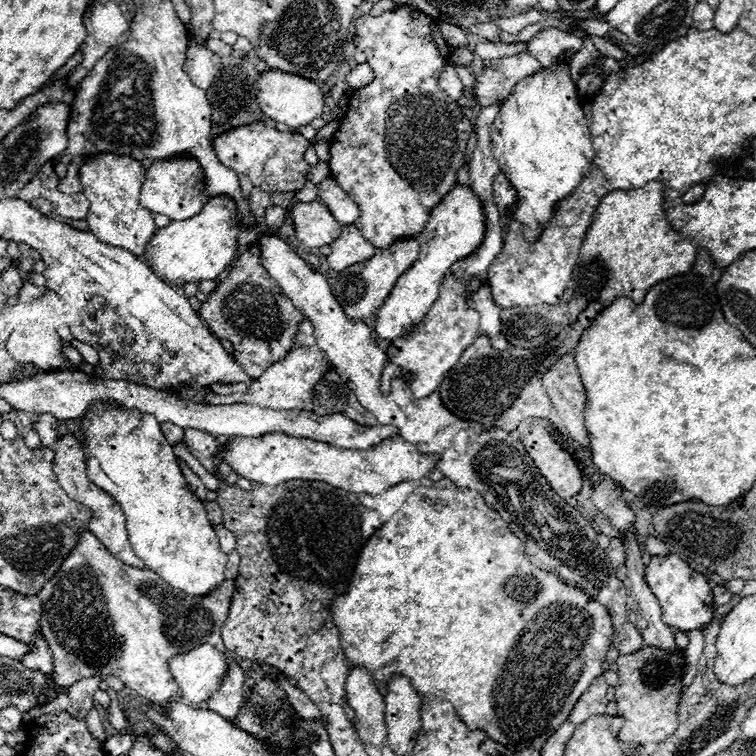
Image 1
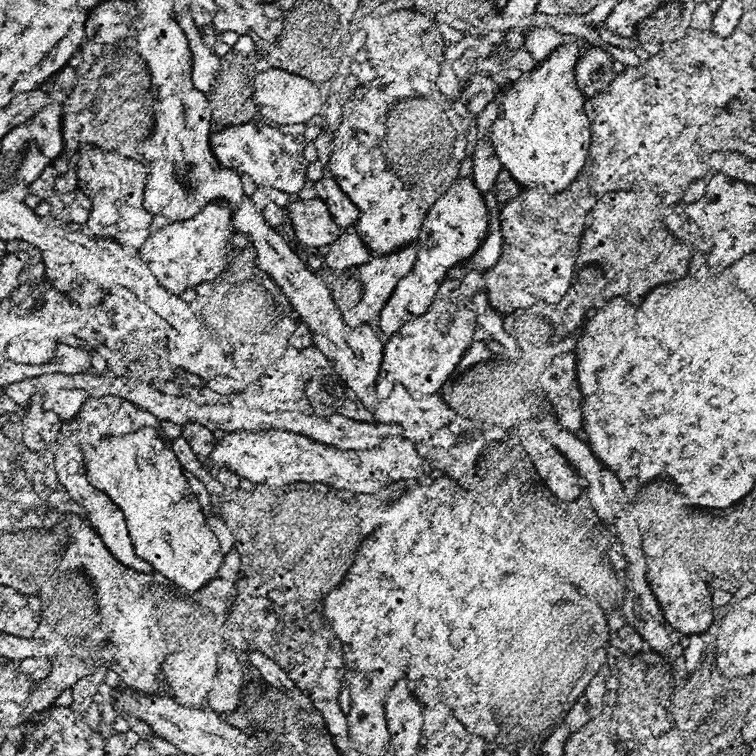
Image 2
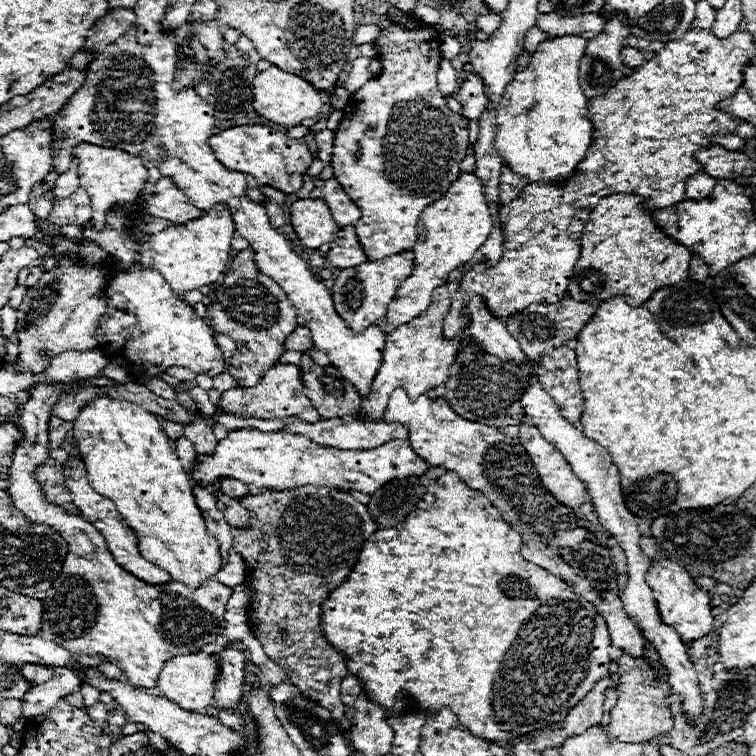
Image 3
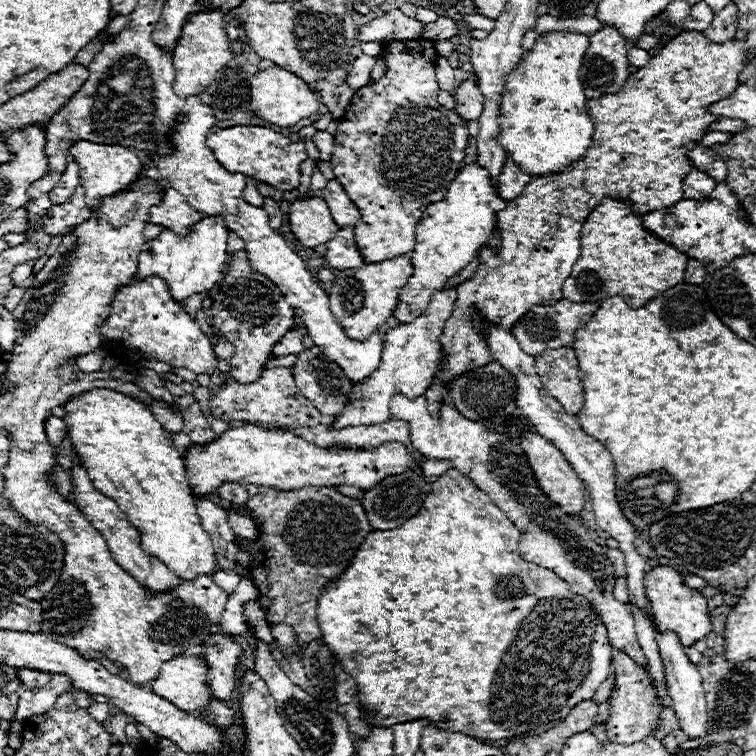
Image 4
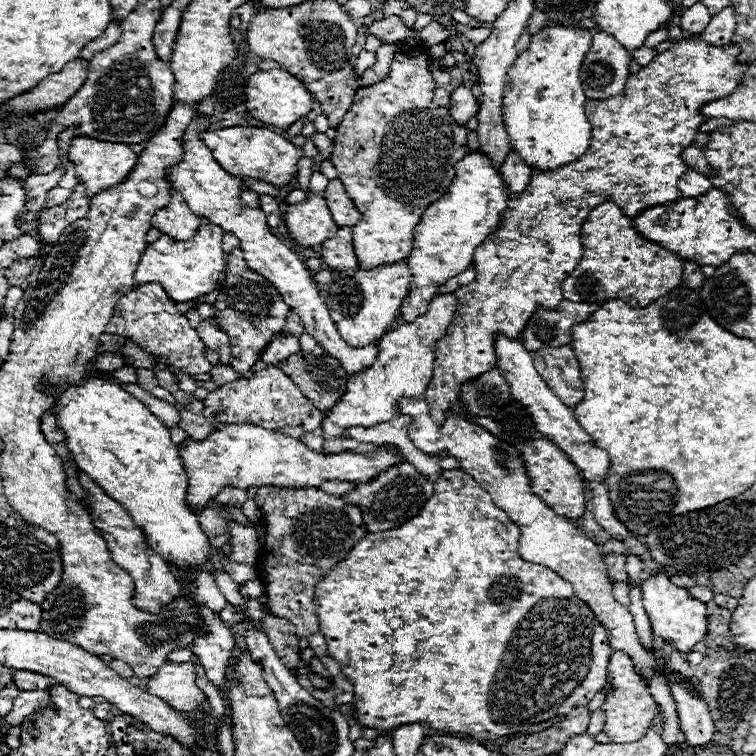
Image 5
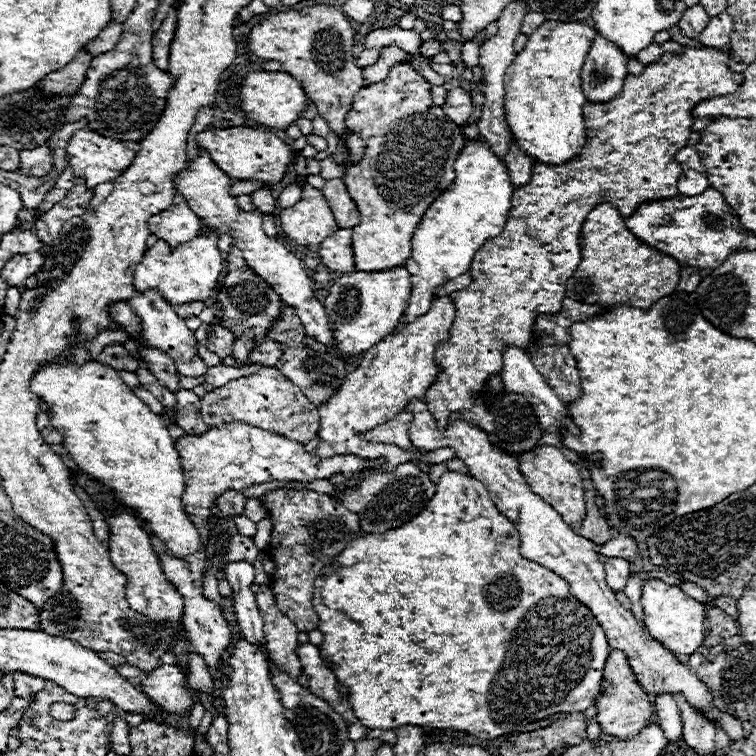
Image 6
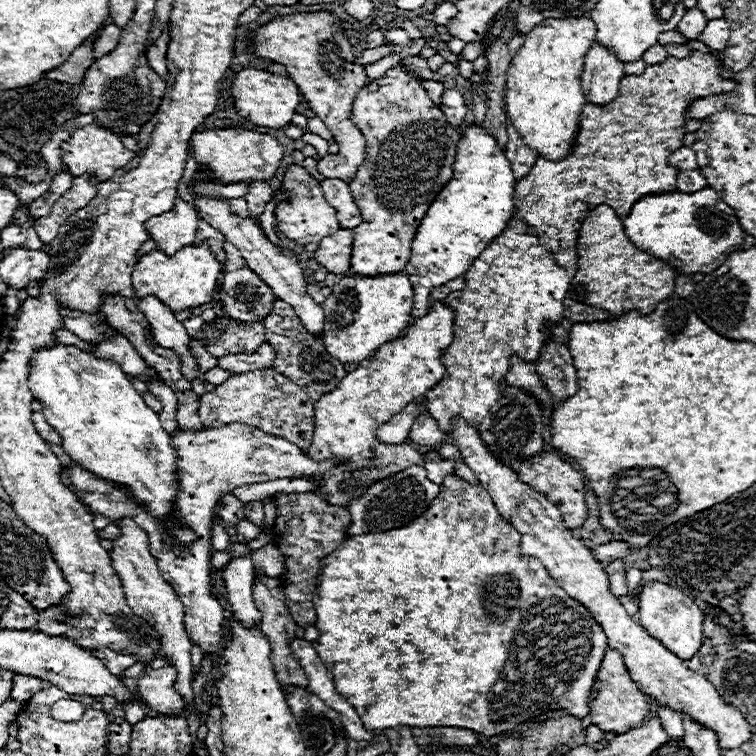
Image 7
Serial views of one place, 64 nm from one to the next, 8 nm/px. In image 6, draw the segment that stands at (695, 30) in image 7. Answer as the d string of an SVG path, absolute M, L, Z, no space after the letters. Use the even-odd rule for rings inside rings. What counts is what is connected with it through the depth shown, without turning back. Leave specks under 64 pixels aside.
M696 4L692 8L686 8L686 12L680 18L680 24L678 26L682 28L682 32L688 38L696 38L706 28L708 22L710 22L710 16L706 14L706 10L700 4Z

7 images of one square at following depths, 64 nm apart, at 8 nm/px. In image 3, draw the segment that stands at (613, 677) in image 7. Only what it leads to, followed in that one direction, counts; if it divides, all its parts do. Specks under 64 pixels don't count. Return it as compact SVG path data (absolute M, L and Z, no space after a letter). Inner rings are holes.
M620 656L618 660L618 702L610 710L610 724L608 734L620 742L642 742L650 740L658 734L664 734L672 728L672 718L668 710L668 670L660 664L654 668L644 658L634 656Z

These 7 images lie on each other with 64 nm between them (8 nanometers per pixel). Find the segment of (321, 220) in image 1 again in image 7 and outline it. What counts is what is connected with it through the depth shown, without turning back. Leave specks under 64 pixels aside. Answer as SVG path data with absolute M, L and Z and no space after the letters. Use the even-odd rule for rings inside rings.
M290 166L286 170L280 190L290 194L290 202L278 202L274 214L276 214L276 220L278 220L280 232L284 236L288 236L290 240L294 240L302 246L310 244L310 242L318 244L324 236L332 236L332 232L336 232L336 228L340 228L338 220L336 220L336 212L326 202L320 184L302 166Z

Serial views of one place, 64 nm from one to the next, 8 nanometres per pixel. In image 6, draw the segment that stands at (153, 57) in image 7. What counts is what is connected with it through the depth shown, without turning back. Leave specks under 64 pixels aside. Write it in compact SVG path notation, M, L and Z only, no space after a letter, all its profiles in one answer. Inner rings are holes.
M174 4L174 10L168 12L168 16L164 18L164 24L158 28L158 32L152 38L152 54L154 54L154 62L158 68L166 70L168 68L168 58L170 58L170 44L174 40L174 32L176 32L176 12L178 12L178 4Z

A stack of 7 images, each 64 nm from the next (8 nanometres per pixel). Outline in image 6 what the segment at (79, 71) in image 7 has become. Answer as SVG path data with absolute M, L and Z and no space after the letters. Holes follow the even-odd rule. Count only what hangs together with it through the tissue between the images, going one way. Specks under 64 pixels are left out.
M84 50L76 54L76 58L72 62L68 62L64 68L50 72L48 76L44 76L38 84L40 92L44 92L44 96L68 96L74 94L84 78L86 78L86 70L90 68L90 60L92 56L86 54Z

